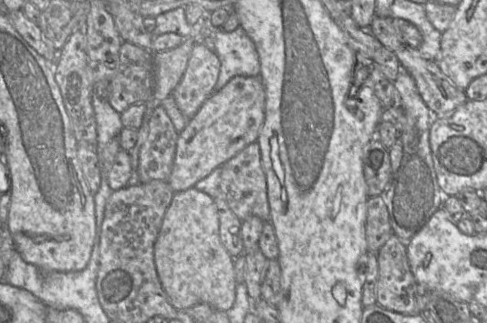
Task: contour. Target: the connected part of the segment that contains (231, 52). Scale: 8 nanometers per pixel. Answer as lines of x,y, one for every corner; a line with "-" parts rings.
238,26
232,32
213,30
215,52
220,61
220,73
214,87
218,92
235,76
260,76
259,56
253,41

